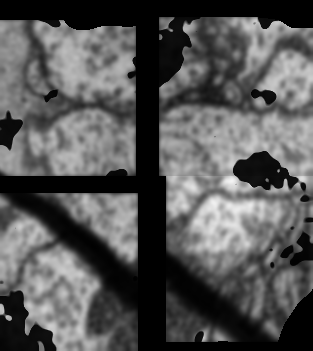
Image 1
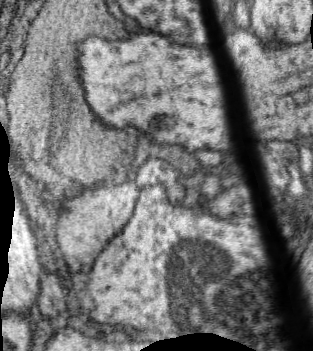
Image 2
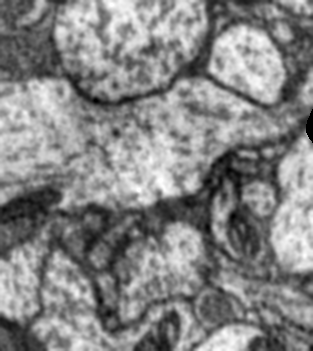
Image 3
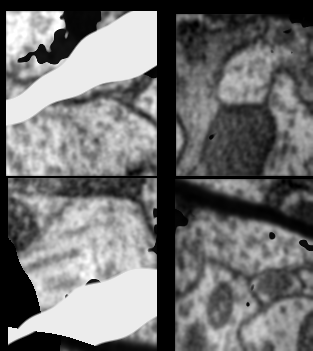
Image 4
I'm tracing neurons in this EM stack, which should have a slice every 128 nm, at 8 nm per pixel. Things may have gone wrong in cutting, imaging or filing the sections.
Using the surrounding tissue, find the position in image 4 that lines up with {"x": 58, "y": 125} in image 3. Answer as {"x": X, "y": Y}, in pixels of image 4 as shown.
{"x": 111, "y": 249}

